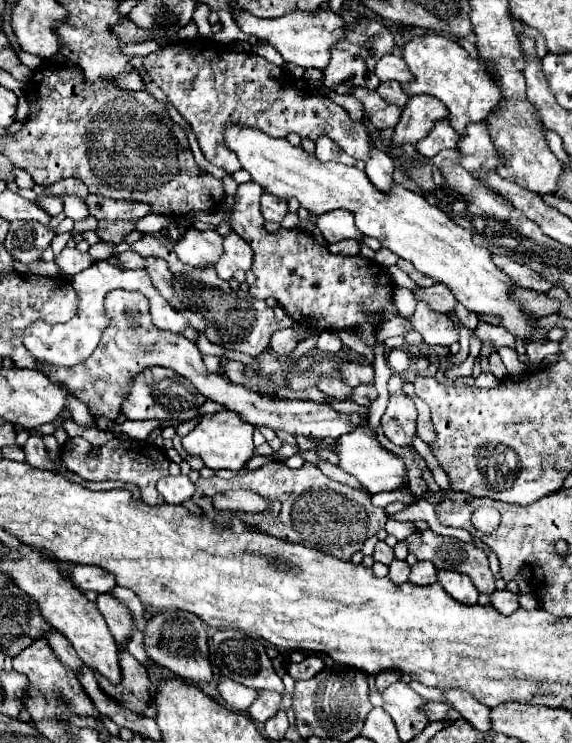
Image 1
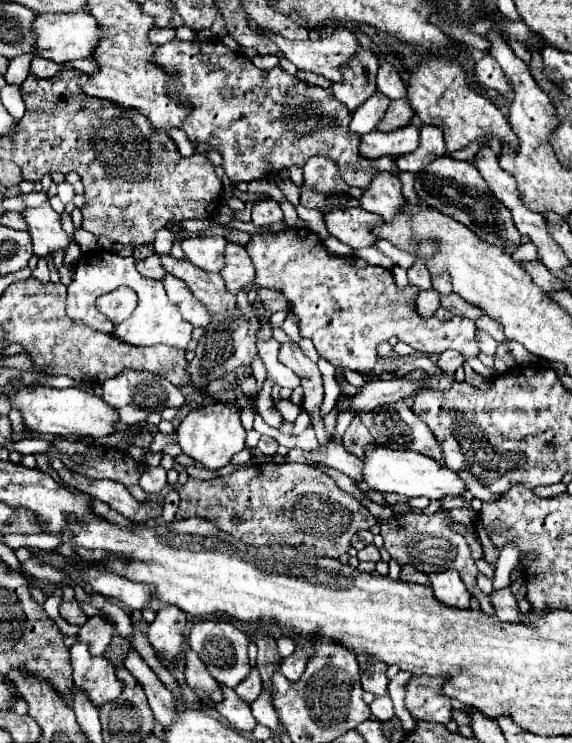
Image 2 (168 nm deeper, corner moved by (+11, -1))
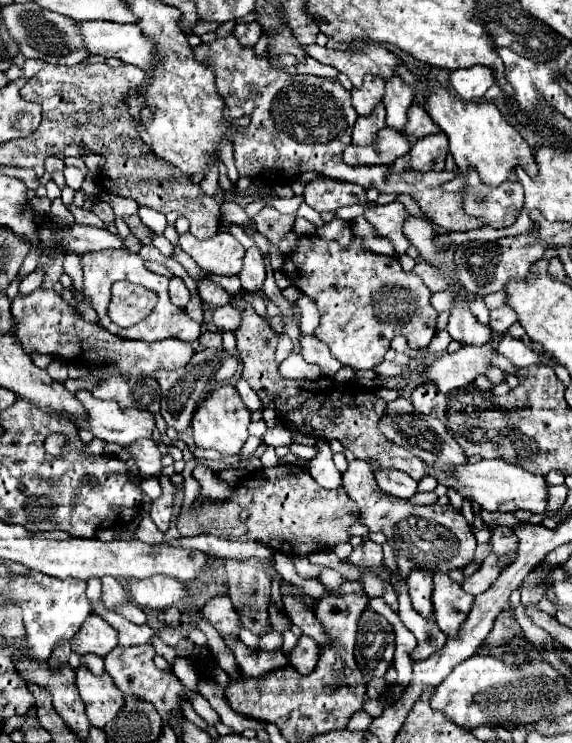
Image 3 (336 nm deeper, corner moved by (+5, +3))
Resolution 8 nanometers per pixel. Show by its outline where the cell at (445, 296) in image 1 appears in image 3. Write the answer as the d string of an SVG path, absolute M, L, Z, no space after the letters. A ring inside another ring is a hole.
M500 306L492 310L492 330L496 332L506 332L508 326L512 326L516 322L516 314L514 310L510 310L510 306Z

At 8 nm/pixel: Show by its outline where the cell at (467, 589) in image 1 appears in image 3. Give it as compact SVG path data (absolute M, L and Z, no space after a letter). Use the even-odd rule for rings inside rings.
M442 570L434 572L434 616L438 626L448 634L454 636L460 628L460 624L466 620L466 614L470 612L470 606L474 604L474 596L466 594L464 588L450 580L450 576Z

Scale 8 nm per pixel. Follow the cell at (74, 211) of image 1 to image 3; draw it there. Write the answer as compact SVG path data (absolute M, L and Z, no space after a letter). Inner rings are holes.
M66 166L64 168L64 178L66 178L66 186L70 186L72 190L80 190L82 182L84 182L84 174L78 168Z

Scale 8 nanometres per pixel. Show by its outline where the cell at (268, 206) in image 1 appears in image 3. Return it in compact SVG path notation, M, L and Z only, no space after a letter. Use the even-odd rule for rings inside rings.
M264 206L256 216L254 216L254 222L256 222L256 230L266 236L270 242L278 244L280 238L292 230L292 224L294 224L296 216L294 214L280 214L274 206Z

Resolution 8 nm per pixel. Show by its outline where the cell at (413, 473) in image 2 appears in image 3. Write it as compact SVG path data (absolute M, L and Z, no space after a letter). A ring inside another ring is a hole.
M480 460L478 464L462 464L454 466L454 470L448 474L440 470L438 466L430 466L440 486L446 486L448 490L456 490L460 496L468 500L476 500L480 506L484 506L490 512L514 512L518 508L530 510L534 514L546 514L546 498L548 498L548 482L540 474L530 474L518 466L512 466L502 460Z

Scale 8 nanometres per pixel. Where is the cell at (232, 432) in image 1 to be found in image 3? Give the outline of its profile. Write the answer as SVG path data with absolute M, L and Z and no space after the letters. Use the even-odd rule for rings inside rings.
M228 384L218 390L214 390L208 400L200 402L198 410L192 418L192 430L194 430L194 442L198 448L212 448L218 450L222 456L234 456L240 454L246 438L248 438L248 424L250 424L250 410L242 404L238 390Z

